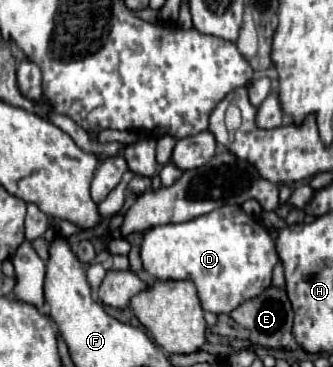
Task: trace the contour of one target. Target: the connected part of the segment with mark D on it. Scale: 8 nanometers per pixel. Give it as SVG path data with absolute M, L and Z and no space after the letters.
M222 206L182 224L154 226L144 234L140 258L144 270L154 280L194 282L202 308L214 314L226 314L240 306L240 302L256 298L260 290L272 284L272 270L278 264L270 232L240 206Z

